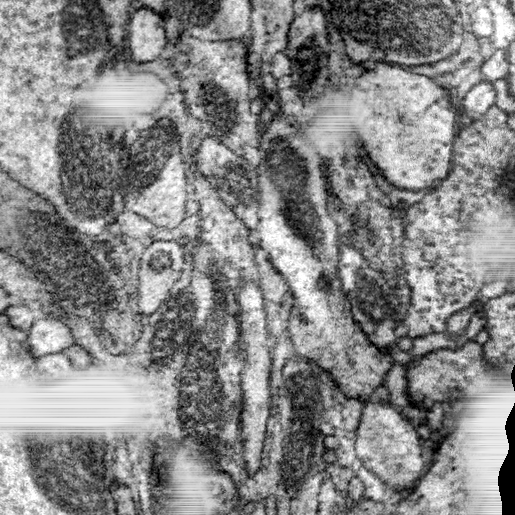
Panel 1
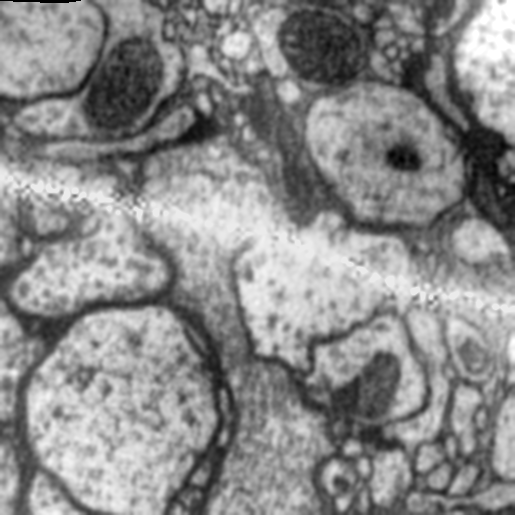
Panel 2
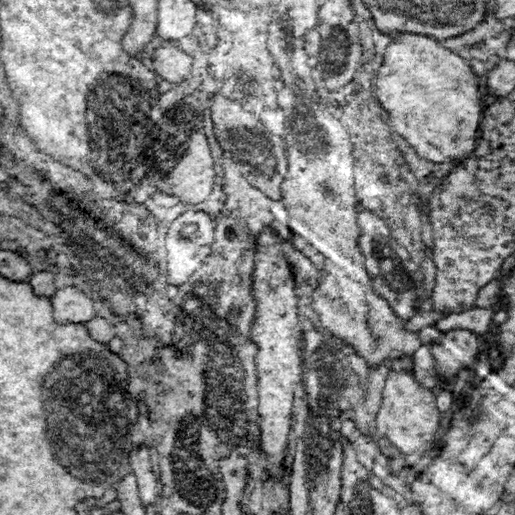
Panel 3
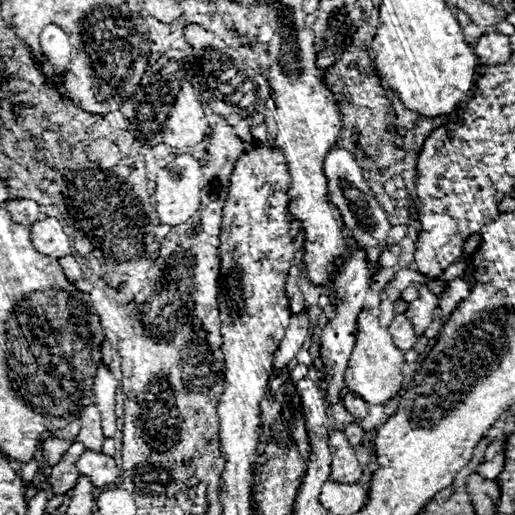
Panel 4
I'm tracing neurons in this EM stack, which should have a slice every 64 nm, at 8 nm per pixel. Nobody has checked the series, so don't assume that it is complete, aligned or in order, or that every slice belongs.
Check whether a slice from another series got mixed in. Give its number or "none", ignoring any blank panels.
2

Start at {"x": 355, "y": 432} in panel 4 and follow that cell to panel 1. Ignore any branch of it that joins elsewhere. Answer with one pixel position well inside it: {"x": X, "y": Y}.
{"x": 357, "y": 492}

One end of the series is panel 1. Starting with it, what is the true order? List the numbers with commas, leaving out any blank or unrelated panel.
1, 3, 4

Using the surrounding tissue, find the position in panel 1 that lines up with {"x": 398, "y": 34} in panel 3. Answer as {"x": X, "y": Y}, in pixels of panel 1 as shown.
{"x": 369, "y": 57}

